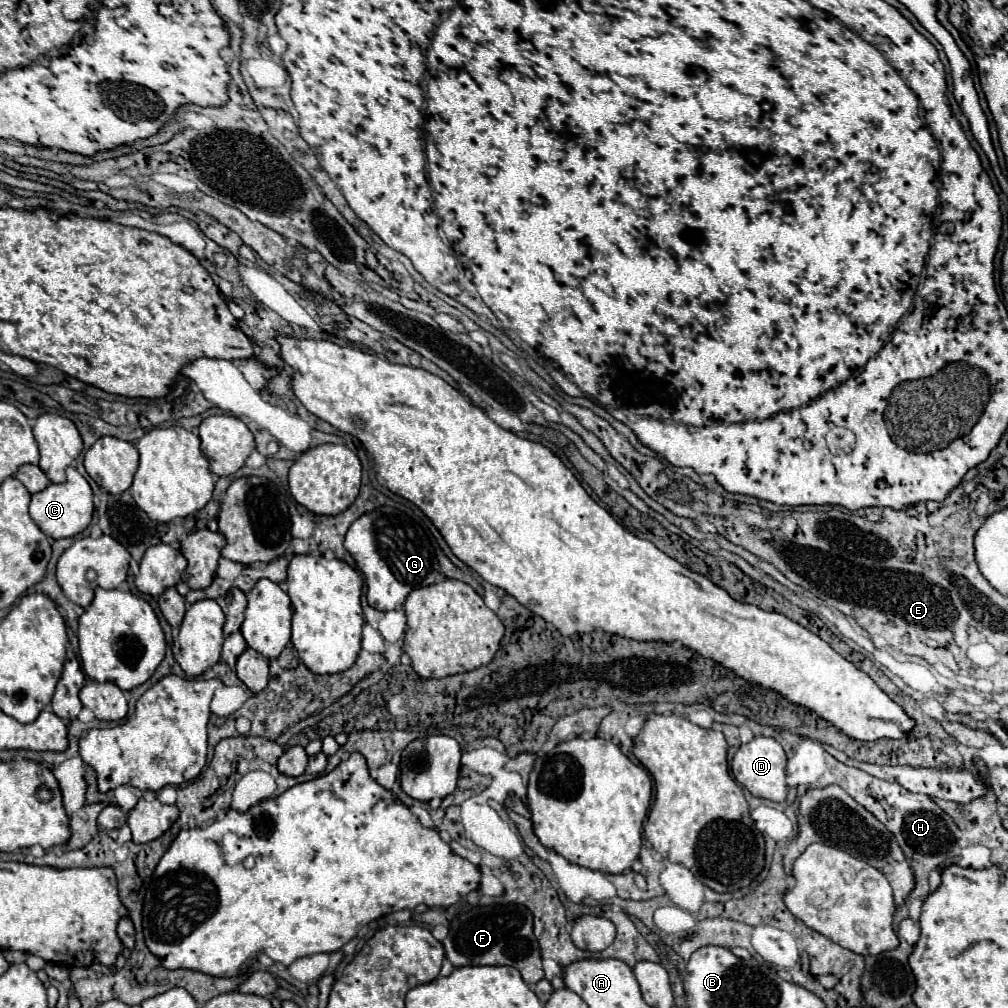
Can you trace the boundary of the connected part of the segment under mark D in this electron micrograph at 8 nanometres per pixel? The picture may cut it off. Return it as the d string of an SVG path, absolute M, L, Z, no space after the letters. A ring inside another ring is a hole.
M754 737L750 743L740 745L738 753L732 759L732 773L734 779L746 787L754 797L770 799L776 803L786 801L788 787L786 787L786 753L778 741L772 737Z

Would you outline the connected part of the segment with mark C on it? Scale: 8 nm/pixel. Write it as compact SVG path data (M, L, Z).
M68 467L66 469L66 483L62 483L62 485L50 483L44 491L32 495L30 517L52 539L74 537L74 535L82 533L92 521L92 515L94 515L94 501L92 499L94 499L94 495L92 495L90 483L74 467Z

